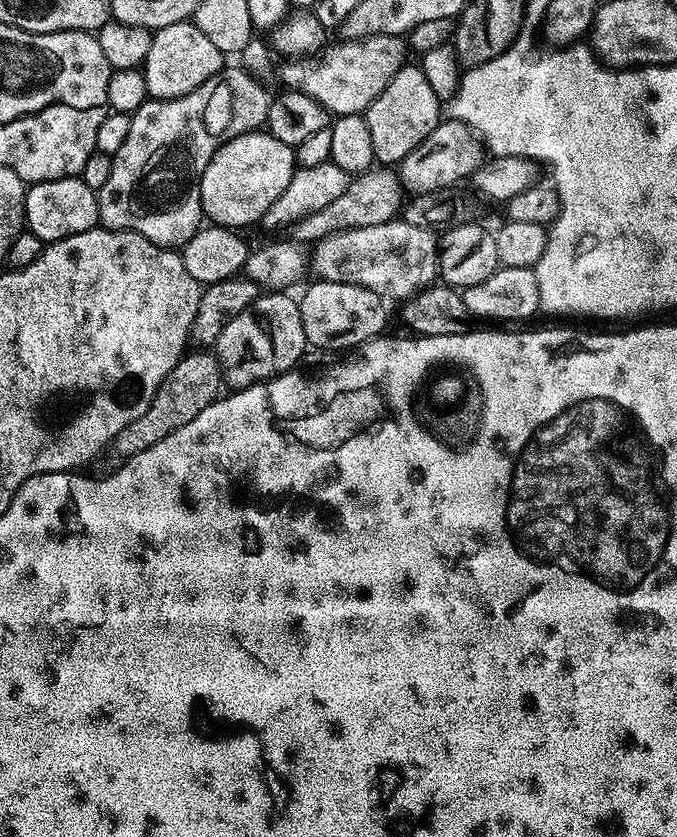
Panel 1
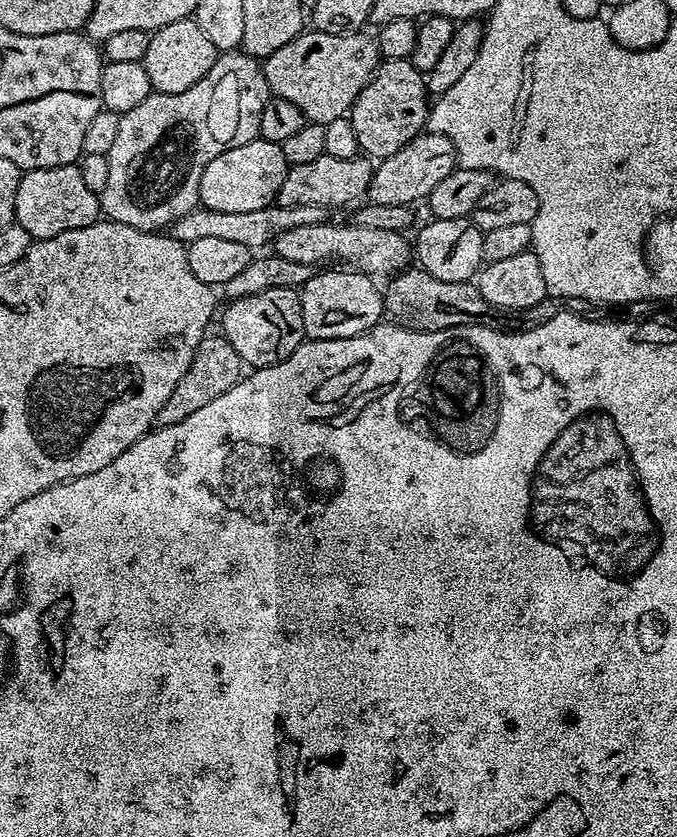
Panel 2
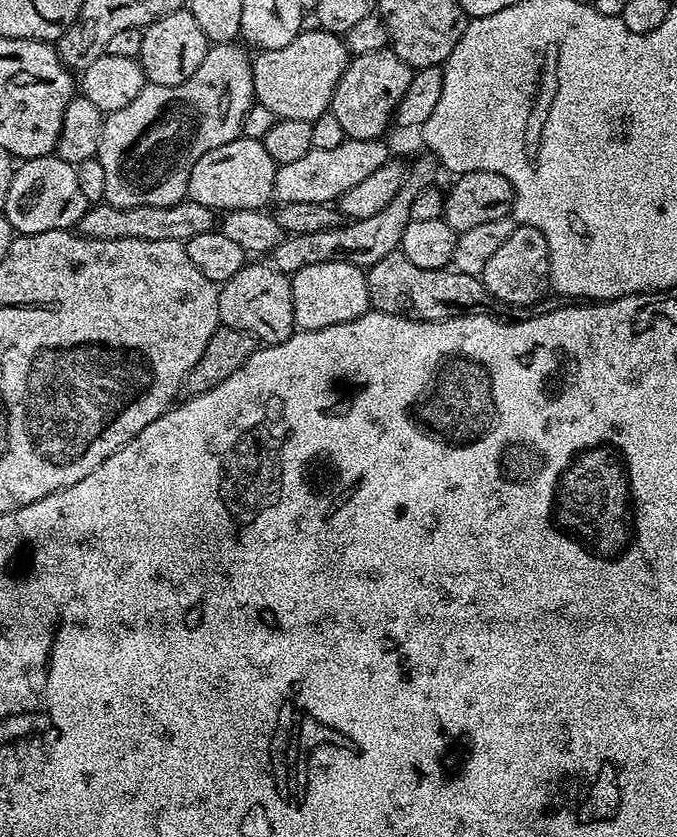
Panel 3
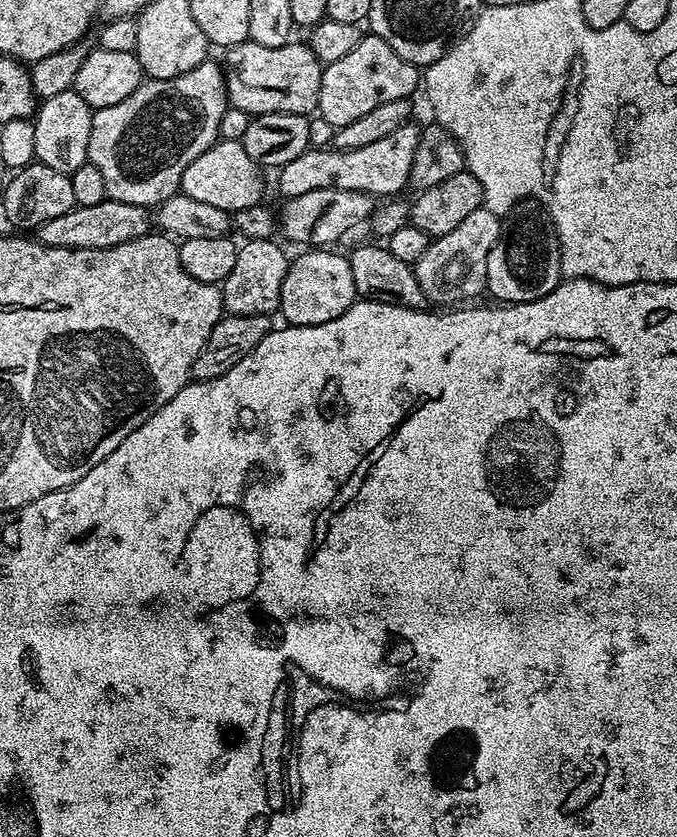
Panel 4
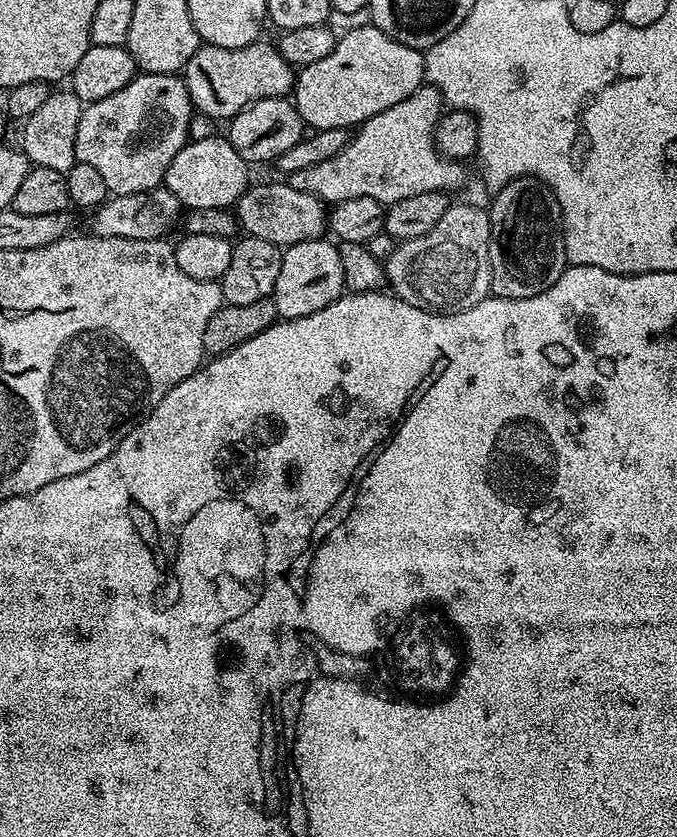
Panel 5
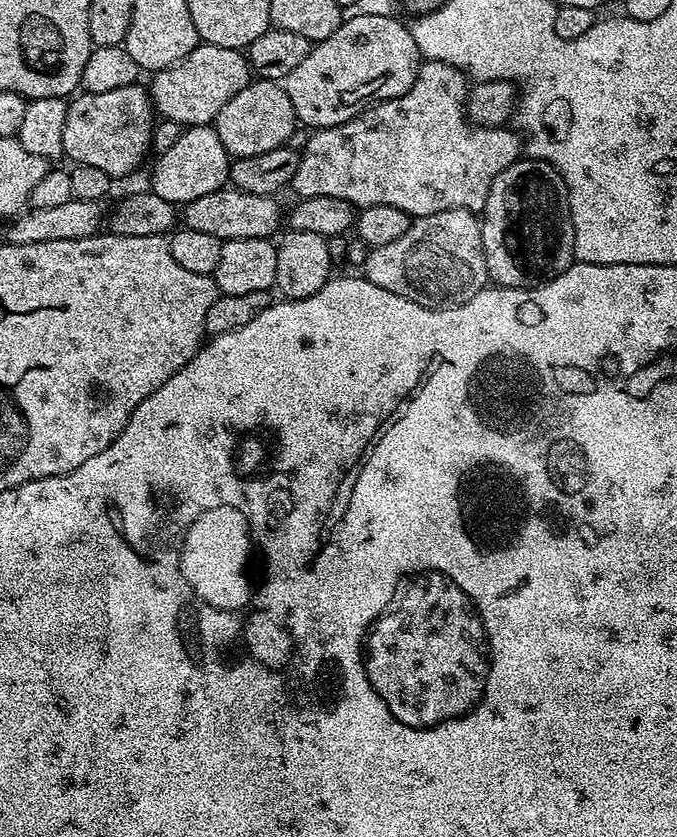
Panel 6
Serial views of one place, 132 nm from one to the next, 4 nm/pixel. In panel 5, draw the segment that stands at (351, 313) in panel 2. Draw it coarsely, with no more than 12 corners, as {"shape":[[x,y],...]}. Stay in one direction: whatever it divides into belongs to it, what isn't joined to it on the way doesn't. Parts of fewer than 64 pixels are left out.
{"shape":[[331,239],[281,251],[270,297],[280,320],[318,314],[345,292]]}

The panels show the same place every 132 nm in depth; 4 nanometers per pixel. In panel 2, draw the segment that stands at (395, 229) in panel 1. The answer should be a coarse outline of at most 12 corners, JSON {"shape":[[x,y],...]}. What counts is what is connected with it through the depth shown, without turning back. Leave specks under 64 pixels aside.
{"shape":[[325,222],[276,236],[290,262],[331,260],[373,278],[403,272],[405,233]]}

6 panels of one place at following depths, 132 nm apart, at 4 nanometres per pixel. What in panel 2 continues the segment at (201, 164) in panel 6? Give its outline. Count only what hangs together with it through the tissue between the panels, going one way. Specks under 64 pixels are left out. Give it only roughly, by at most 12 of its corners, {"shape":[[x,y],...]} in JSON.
{"shape":[[261,138],[202,170],[200,204],[226,214],[273,203],[289,164]]}

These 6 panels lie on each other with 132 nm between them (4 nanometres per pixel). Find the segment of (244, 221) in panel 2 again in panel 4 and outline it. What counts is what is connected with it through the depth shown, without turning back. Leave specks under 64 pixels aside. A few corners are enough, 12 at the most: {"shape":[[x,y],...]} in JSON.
{"shape":[[76,206],[35,229],[55,248],[122,246],[153,231],[149,209]]}

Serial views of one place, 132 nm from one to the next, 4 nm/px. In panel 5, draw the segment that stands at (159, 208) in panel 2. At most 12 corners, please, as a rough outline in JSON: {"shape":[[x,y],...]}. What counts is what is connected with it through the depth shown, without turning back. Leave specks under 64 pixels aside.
{"shape":[[138,74],[85,107],[76,159],[112,196],[163,185],[188,143],[179,75]]}

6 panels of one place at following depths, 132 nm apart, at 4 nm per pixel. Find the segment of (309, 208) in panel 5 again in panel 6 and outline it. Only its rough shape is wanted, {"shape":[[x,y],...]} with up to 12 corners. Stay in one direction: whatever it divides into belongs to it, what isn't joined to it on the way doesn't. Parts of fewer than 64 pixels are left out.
{"shape":[[225,186],[183,205],[190,230],[266,240],[282,228],[275,195]]}

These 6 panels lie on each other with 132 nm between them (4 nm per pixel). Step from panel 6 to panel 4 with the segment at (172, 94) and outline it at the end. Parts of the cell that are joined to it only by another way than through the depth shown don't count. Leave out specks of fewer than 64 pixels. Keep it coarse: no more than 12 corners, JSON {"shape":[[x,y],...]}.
{"shape":[[307,43],[227,49],[231,107],[311,117],[324,68]]}

